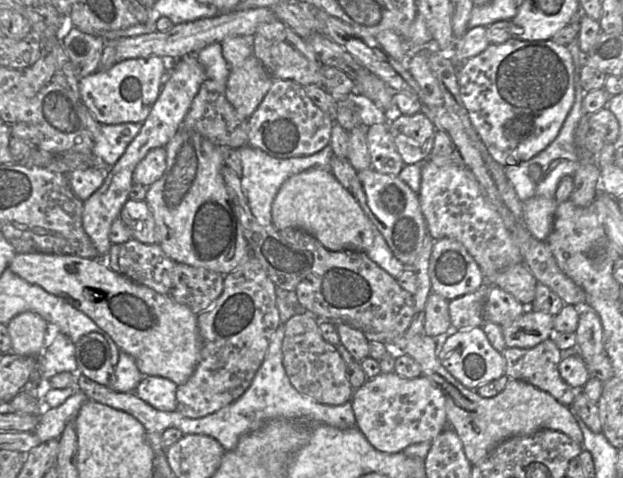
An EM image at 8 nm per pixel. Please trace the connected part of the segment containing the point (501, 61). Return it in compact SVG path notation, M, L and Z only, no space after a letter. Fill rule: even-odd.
M511 38L502 44L490 44L483 52L468 59L457 67L457 80L461 100L467 110L470 122L478 133L479 137L487 147L492 158L502 166L517 165L521 162L530 160L546 147L557 137L568 113L570 112L575 100L574 86L575 66L572 55L566 45L559 45L554 41L526 41L519 38Z

